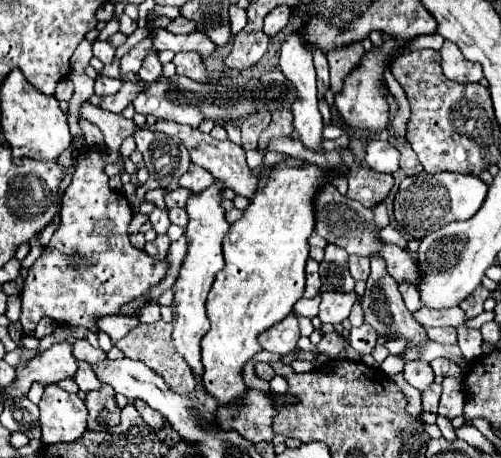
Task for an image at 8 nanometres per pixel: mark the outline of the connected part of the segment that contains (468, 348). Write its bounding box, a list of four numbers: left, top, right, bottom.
[458,326,482,362]

